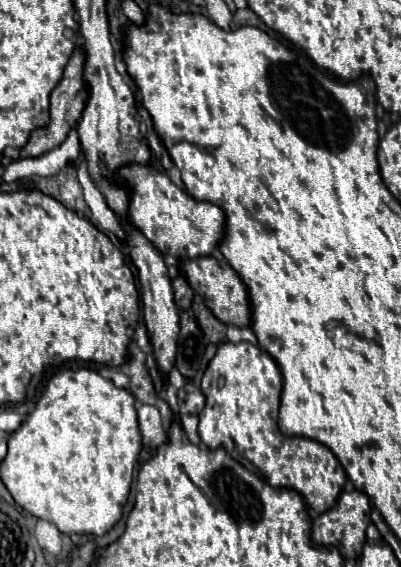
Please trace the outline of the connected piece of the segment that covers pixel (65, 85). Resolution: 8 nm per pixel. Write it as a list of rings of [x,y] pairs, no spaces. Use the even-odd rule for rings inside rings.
[[[74,51],[70,61],[68,61],[68,65],[66,65],[66,69],[64,69],[64,77],[60,79],[60,83],[56,85],[56,89],[50,95],[50,123],[48,123],[48,127],[40,127],[40,129],[34,129],[30,133],[28,143],[20,149],[20,155],[24,155],[24,159],[40,157],[42,153],[52,151],[52,147],[58,147],[66,139],[68,131],[82,117],[82,109],[86,105],[86,95],[88,95],[86,83],[82,79],[82,67],[84,67],[84,53],[82,51]]]

